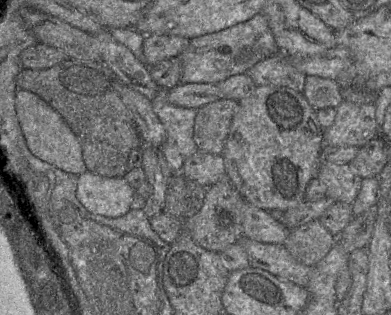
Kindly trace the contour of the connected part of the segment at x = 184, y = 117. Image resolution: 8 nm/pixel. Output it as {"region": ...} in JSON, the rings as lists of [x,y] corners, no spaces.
{"region":[[[159,88],[156,96],[151,100],[152,108],[166,130],[166,140],[161,150],[173,172],[181,172],[187,158],[197,152],[198,148],[193,138],[194,122],[197,109],[172,105],[168,101],[168,90]]]}

